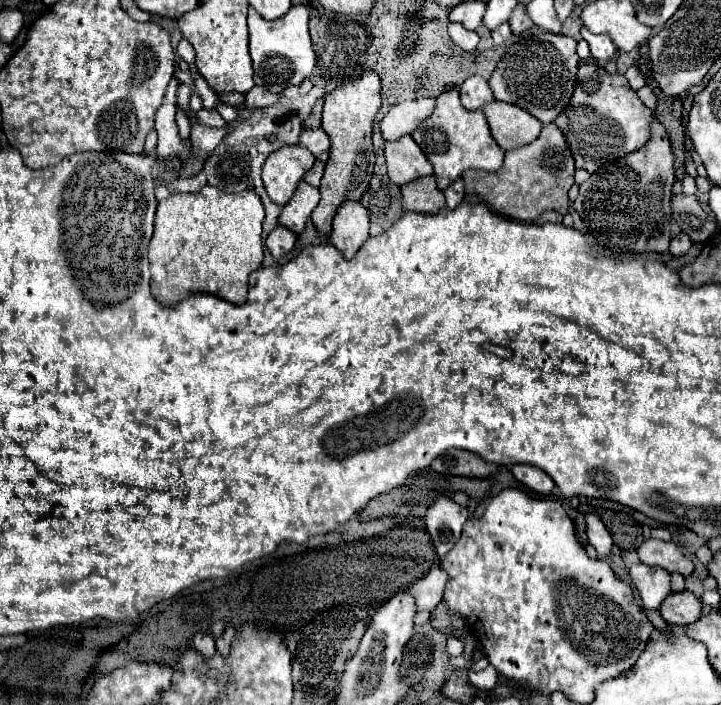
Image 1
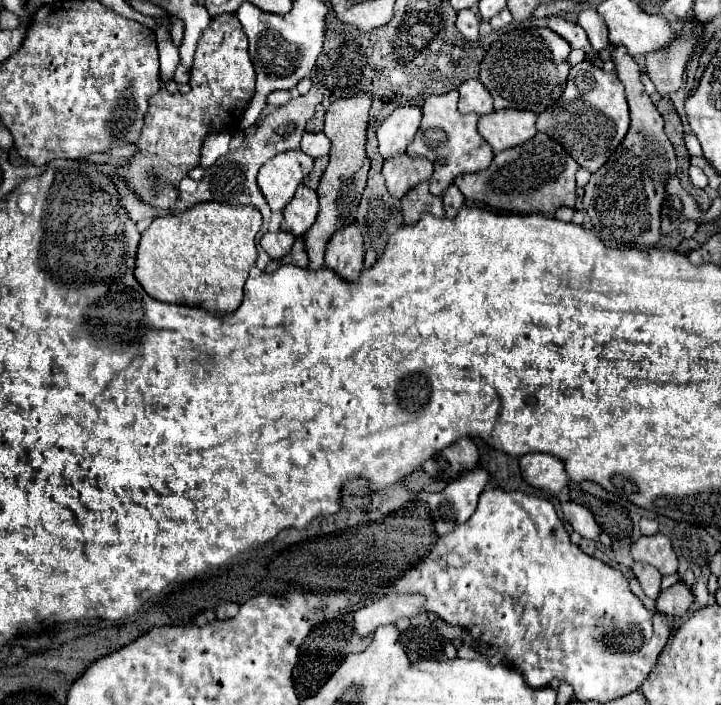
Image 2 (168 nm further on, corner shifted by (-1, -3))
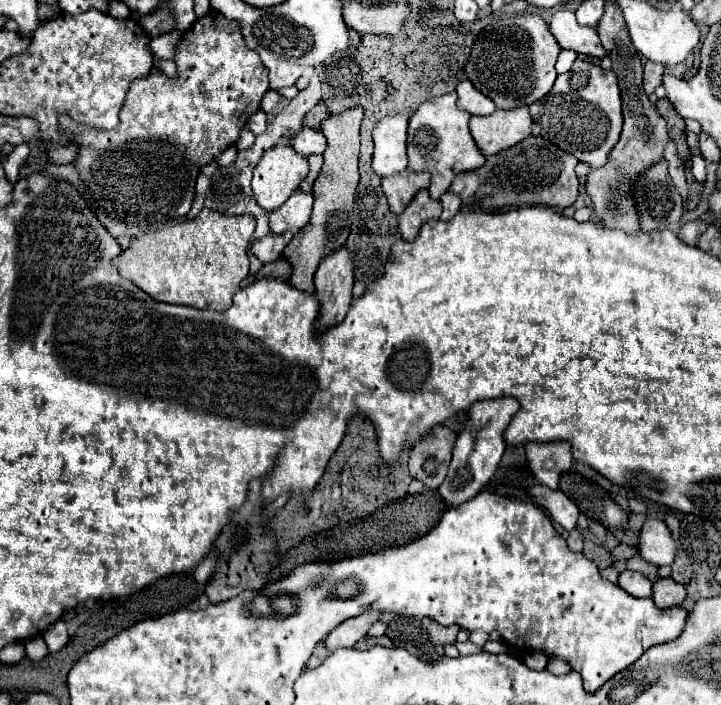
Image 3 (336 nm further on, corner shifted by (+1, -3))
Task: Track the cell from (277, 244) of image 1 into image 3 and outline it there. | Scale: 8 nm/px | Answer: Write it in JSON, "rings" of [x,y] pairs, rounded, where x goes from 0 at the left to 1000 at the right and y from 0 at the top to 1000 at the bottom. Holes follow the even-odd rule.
{"rings":[[[374,330],[374,333],[369,333],[366,339],[352,342],[350,350],[347,350],[347,356],[350,356],[363,373],[374,373],[374,370],[383,370],[383,367],[391,362],[391,356],[394,356],[394,350],[402,345],[402,339],[405,339],[405,330],[388,330],[388,333]]]}

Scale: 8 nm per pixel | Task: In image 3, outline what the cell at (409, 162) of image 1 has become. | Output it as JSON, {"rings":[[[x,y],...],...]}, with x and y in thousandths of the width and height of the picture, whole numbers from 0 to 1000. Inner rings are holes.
{"rings":[[[558,243],[555,248],[533,251],[530,254],[530,271],[538,282],[538,294],[546,305],[555,305],[563,291],[571,285],[571,279],[596,262],[596,248],[574,245],[574,243]]]}

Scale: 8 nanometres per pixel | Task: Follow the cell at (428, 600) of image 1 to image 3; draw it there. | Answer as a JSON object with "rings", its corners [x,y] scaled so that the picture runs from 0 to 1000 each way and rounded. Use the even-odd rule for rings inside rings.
{"rings":[[[505,867],[497,875],[488,875],[477,884],[472,884],[466,892],[458,895],[458,901],[449,906],[449,915],[455,923],[463,923],[469,918],[491,918],[497,906],[508,904],[510,889],[524,881],[527,870],[524,867]]]}

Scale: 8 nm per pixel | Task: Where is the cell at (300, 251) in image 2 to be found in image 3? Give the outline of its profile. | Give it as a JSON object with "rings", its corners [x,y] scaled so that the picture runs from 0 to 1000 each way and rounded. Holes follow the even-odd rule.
{"rings":[[[386,367],[386,370],[380,370],[380,373],[372,373],[372,376],[366,376],[355,390],[350,390],[347,396],[344,396],[344,401],[350,401],[350,399],[355,399],[355,396],[366,396],[366,393],[380,393],[380,396],[399,396],[402,393],[402,376],[399,376],[399,370],[397,367]]]}

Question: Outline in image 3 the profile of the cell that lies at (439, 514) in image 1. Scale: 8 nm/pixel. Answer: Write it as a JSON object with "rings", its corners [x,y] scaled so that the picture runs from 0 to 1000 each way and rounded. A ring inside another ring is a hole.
{"rings":[[[710,563],[677,566],[671,572],[657,572],[655,583],[649,583],[649,597],[644,609],[635,614],[632,634],[627,637],[627,657],[616,685],[610,688],[610,702],[624,719],[635,719],[644,711],[663,702],[663,696],[682,679],[696,643],[699,643],[699,606],[705,606],[710,589],[721,580],[721,572]]]}

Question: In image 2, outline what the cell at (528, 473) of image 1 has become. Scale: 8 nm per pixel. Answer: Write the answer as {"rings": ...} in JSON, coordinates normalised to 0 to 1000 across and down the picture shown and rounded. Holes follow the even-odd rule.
{"rings":[[[757,643],[721,648],[721,668],[724,668],[727,682],[743,694],[774,699],[788,685],[779,654]]]}

